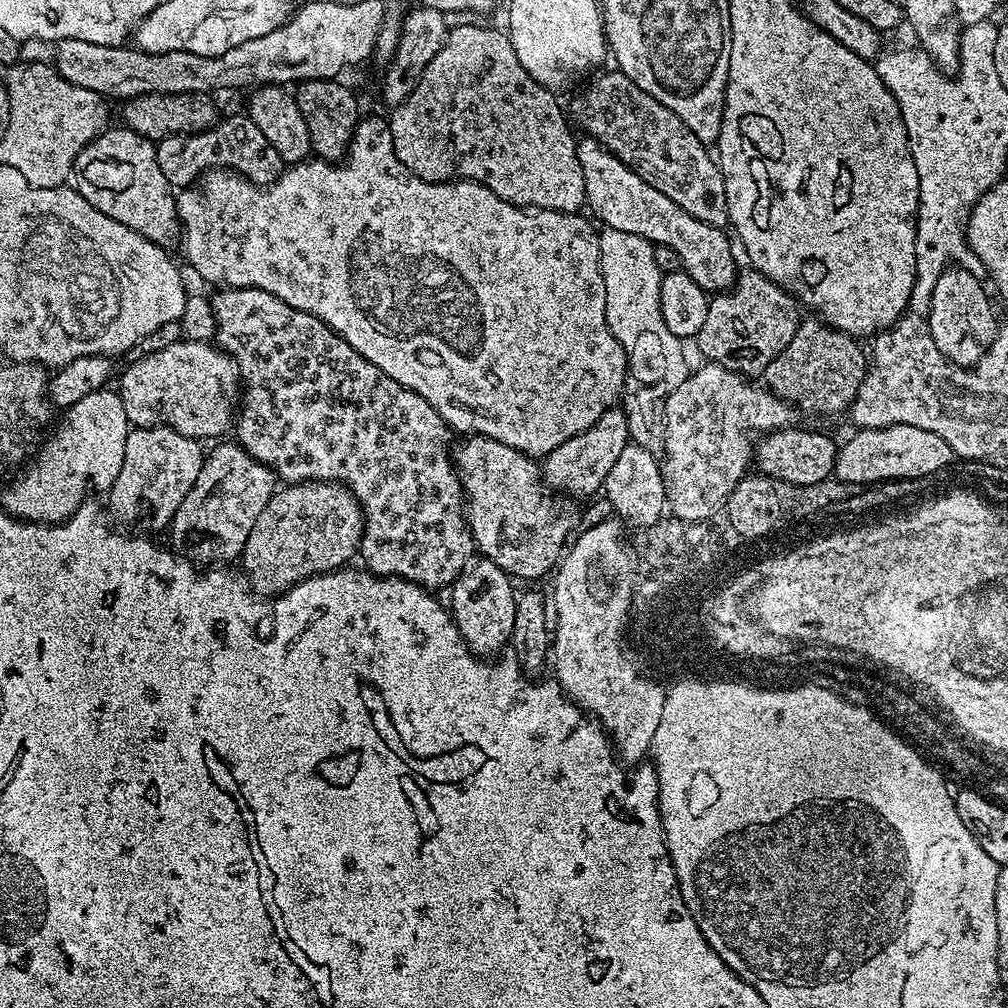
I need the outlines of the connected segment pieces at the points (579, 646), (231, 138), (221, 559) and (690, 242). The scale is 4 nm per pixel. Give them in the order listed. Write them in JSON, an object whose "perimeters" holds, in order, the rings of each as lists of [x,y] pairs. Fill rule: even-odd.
{"perimeters":[[[[613,518],[590,530],[580,532],[563,553],[554,572],[556,585],[552,588],[552,596],[550,592],[550,600],[554,605],[554,635],[550,640],[550,664],[551,667],[552,664],[556,667],[556,683],[574,703],[584,709],[585,713],[595,717],[600,727],[608,733],[617,757],[625,765],[635,766],[649,755],[654,730],[658,730],[658,722],[662,718],[666,688],[665,685],[655,684],[650,677],[643,676],[639,666],[628,657],[628,652],[624,649],[624,636],[626,638],[626,629],[629,627],[634,587],[634,557],[629,545],[625,543],[626,534],[624,538],[624,532],[620,527],[621,521]]],[[[247,115],[228,116],[217,120],[213,128],[194,134],[174,134],[162,138],[156,144],[158,166],[166,174],[169,184],[173,186],[192,186],[203,177],[204,173],[223,166],[238,176],[245,176],[252,184],[273,184],[284,173],[284,159],[270,146],[266,134],[254,126]]],[[[239,442],[231,443],[207,449],[194,486],[172,518],[171,543],[196,562],[212,559],[224,566],[227,560],[239,561],[244,555],[246,538],[250,538],[250,530],[258,522],[258,514],[262,514],[278,487],[278,477],[272,469],[258,462]]],[[[584,138],[577,143],[576,153],[582,166],[584,198],[589,213],[603,227],[614,230],[626,230],[651,240],[653,245],[671,246],[680,255],[680,267],[702,286],[709,294],[727,292],[736,282],[738,267],[736,256],[732,253],[732,244],[728,241],[728,232],[715,228],[706,222],[698,222],[682,206],[670,202],[666,194],[654,190],[634,170],[630,170],[610,150],[606,150],[597,140]]]]}

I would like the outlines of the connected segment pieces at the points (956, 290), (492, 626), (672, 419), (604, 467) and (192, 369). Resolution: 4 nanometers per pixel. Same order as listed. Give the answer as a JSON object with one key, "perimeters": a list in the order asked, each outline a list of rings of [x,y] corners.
{"perimeters":[[[[955,266],[945,270],[942,278],[938,278],[938,286],[934,286],[926,317],[928,329],[934,338],[934,346],[942,350],[951,364],[960,368],[971,368],[977,364],[996,337],[998,319],[992,313],[992,304],[984,286],[981,280],[974,278],[974,274]]],[[[476,558],[450,586],[452,620],[458,626],[466,646],[475,656],[492,658],[509,647],[518,595],[517,589],[512,589],[512,584],[514,585],[513,577],[494,566],[494,562]]],[[[711,362],[701,365],[697,372],[696,369],[689,371],[686,382],[682,382],[682,386],[678,386],[678,390],[674,390],[674,394],[664,400],[662,471],[664,489],[668,492],[667,507],[673,517],[687,521],[706,519],[719,510],[753,463],[754,437],[773,430],[783,430],[793,423],[794,417],[793,409],[768,391],[767,387],[759,383],[756,385],[749,377]]],[[[623,407],[608,408],[602,414],[602,418],[598,418],[598,422],[594,426],[590,426],[590,430],[582,430],[582,434],[574,434],[574,438],[566,438],[566,442],[562,442],[562,446],[550,450],[550,454],[543,457],[542,475],[544,483],[556,494],[565,492],[568,496],[595,497],[603,489],[606,474],[610,474],[610,466],[614,466],[614,462],[618,462],[618,457],[622,455],[622,450],[626,450],[629,442],[626,414]]],[[[183,338],[157,352],[140,356],[120,376],[118,391],[129,425],[164,425],[199,442],[220,436],[234,424],[234,401],[241,387],[240,371],[219,346]]]]}

